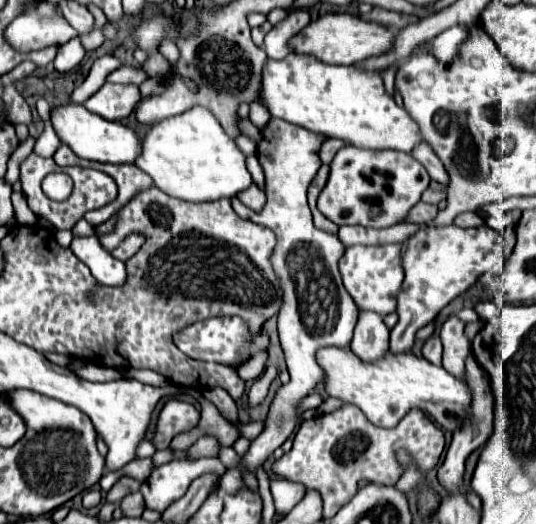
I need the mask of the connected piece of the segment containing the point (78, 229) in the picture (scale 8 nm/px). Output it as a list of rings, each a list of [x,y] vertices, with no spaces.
[[[82,218],[73,227],[72,234],[73,236],[89,237],[95,234],[95,227]]]

